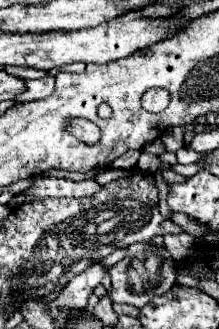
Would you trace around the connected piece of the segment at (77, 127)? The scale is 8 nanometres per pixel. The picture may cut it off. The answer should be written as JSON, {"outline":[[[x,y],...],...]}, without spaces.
{"outline":[[[69,120],[69,124],[65,126],[65,132],[77,136],[77,140],[85,142],[85,144],[97,144],[101,130],[89,122],[89,120]]]}

